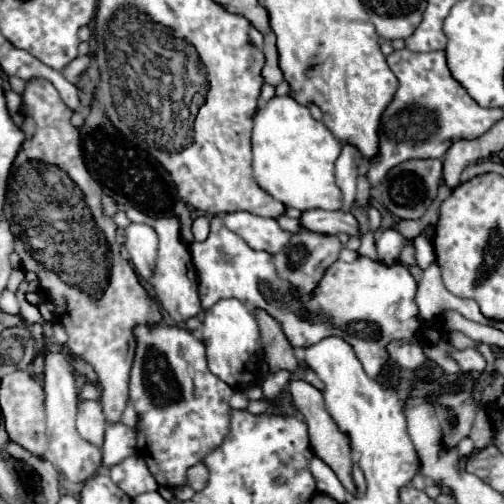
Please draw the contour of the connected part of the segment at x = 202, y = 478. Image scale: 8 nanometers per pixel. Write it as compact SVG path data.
M197 463L195 467L191 467L187 471L187 477L189 477L189 485L195 489L195 491L201 491L205 485L207 485L207 467L203 463Z

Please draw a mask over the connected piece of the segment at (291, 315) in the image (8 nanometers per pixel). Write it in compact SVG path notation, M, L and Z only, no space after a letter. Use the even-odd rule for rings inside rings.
M223 215L211 219L209 237L205 241L189 243L189 253L199 277L199 299L203 309L227 297L243 301L249 311L263 309L281 325L293 349L299 351L315 345L321 337L343 337L343 341L353 347L371 379L381 375L389 377L393 373L385 345L403 337L415 341L415 333L421 327L415 303L417 283L401 263L385 265L363 255L357 255L351 263L339 259L327 267L315 293L311 293L311 301L295 301L291 285L275 273L273 255L253 251L237 233L231 233L223 225Z

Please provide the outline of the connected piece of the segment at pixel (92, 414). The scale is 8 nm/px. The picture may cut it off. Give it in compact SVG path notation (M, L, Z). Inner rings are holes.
M79 401L77 405L77 431L83 439L89 443L101 447L103 445L103 433L105 433L107 421L101 409L99 401Z

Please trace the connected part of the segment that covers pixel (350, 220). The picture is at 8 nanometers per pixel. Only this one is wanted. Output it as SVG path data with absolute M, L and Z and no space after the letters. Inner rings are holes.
M307 209L301 213L299 219L301 227L315 233L349 233L359 235L359 223L351 213L345 211L323 211L323 209Z

